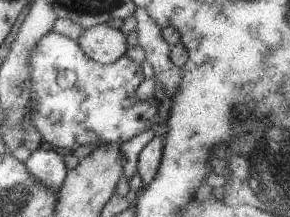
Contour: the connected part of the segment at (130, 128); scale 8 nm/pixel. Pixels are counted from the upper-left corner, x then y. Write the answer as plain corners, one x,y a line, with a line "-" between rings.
51,32
36,43
28,65
32,79
27,107
32,107
30,121
38,129
42,143
74,152
82,145
92,145
95,148
102,144
121,144
130,141
154,125
160,101
154,96
146,100
138,98
136,89
144,81
145,75
141,71
141,65
125,54
119,60
104,65
87,57
76,40

